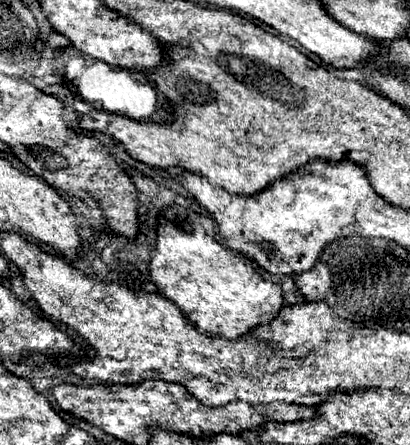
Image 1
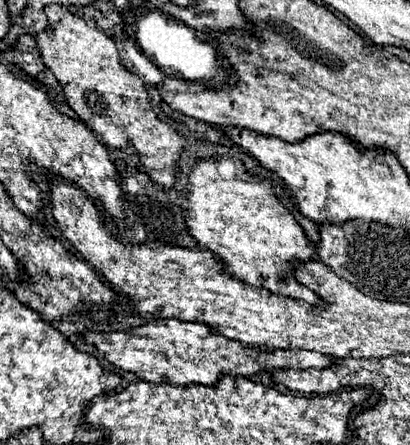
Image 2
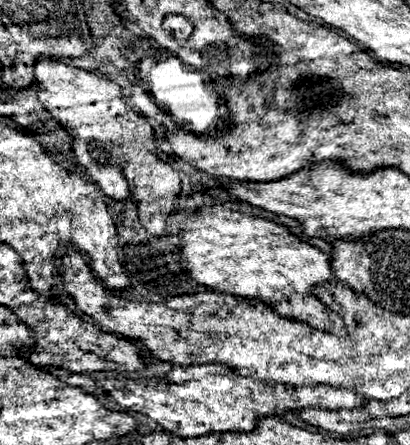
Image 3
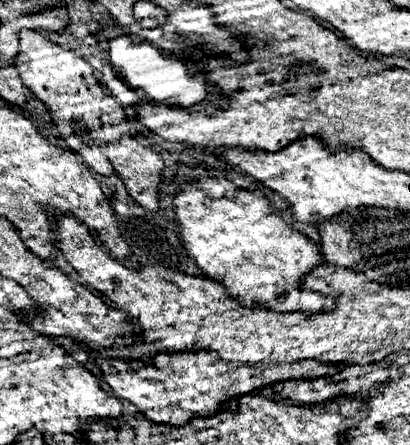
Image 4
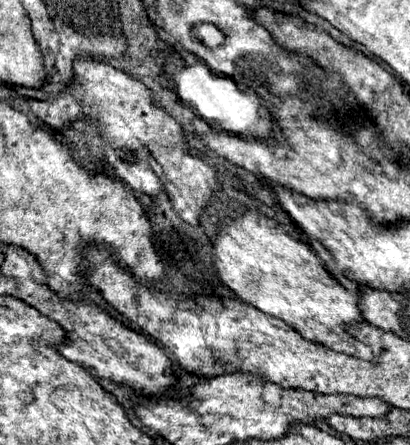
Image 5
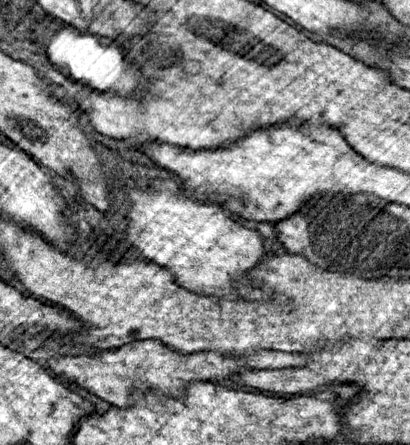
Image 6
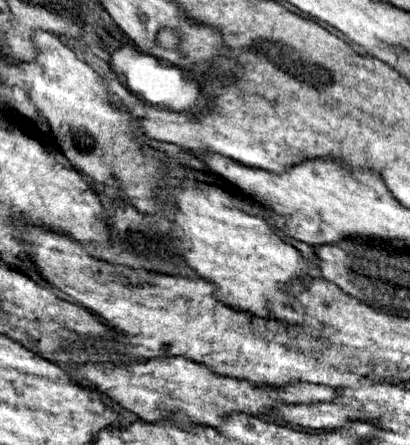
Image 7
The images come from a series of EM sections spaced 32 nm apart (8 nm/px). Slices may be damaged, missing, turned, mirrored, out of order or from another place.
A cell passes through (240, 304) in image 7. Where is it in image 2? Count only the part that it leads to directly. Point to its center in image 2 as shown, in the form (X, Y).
(256, 236)

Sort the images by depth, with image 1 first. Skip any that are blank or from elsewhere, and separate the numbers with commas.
1, 6, 7, 2, 4, 3, 5

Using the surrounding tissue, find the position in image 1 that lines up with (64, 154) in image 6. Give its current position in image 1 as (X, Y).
(95, 183)

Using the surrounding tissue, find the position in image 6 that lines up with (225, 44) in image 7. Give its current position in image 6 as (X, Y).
(160, 21)

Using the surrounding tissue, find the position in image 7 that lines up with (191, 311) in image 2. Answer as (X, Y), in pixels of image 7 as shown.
(198, 350)

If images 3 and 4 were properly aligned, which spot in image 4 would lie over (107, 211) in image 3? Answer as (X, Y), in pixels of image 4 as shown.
(100, 188)

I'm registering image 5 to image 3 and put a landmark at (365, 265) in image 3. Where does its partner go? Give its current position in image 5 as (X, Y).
(391, 309)

